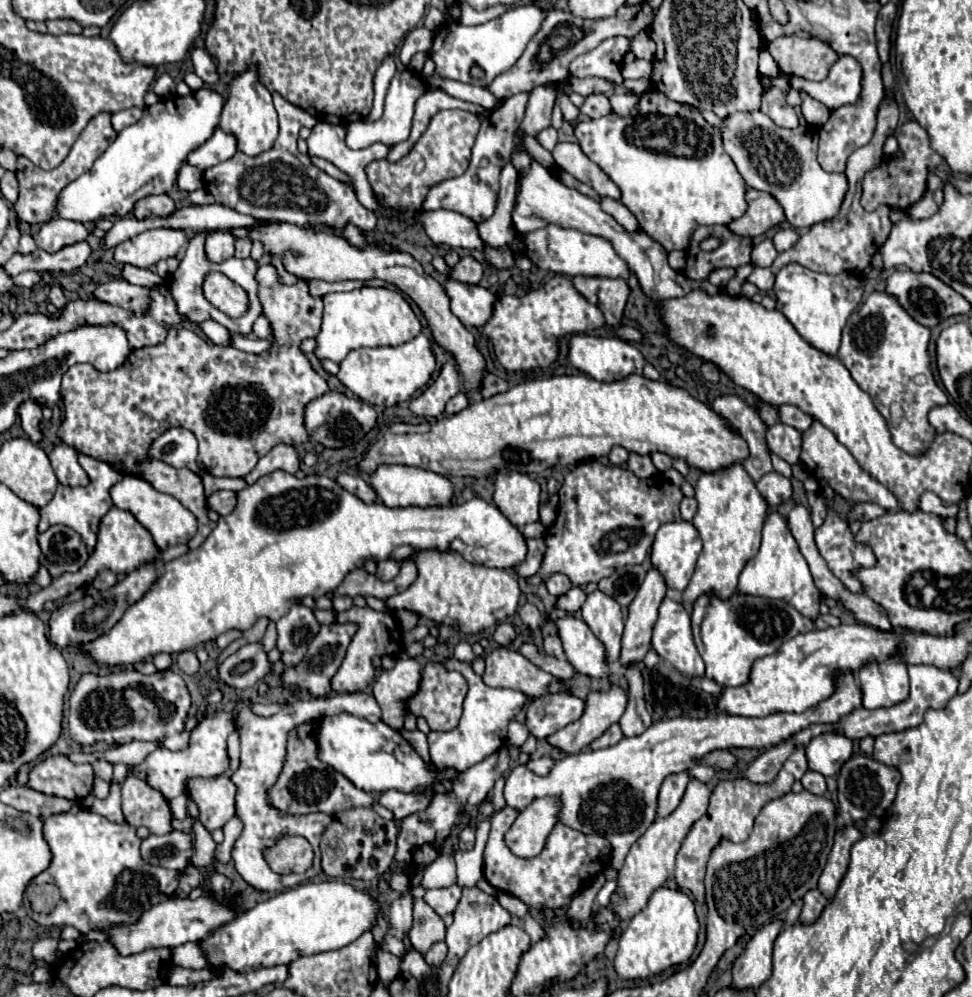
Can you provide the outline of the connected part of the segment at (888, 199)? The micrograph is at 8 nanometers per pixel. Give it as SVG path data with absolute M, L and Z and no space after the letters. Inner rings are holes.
M908 121L900 125L896 137L900 145L900 157L884 155L882 161L862 179L860 203L866 211L874 211L880 205L888 205L890 209L898 209L898 211L908 211L910 205L922 199L922 195L926 193L928 175L942 163L940 155L936 155L936 151L930 149L928 133L916 121Z

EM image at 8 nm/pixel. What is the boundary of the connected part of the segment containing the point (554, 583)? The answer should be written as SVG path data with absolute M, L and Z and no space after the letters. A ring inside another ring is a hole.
M552 575L552 577L546 581L546 589L548 589L548 593L554 595L554 597L564 595L570 587L572 587L572 583L568 583L568 577L566 577L566 575Z

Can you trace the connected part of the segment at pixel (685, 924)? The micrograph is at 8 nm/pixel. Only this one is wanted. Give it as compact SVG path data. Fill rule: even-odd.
M660 887L652 893L646 907L636 913L618 939L614 969L622 979L650 979L674 965L688 963L698 935L694 903L680 889Z

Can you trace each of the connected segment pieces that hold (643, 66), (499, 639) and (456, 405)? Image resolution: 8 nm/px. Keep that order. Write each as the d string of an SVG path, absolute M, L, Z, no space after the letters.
M634 59L632 63L622 65L622 77L624 79L648 79L652 75L652 63L644 59Z
M500 623L500 625L496 627L494 635L492 635L492 639L494 639L498 645L502 645L502 647L508 647L508 645L514 641L514 637L516 637L516 633L514 633L514 627L512 627L510 623Z
M458 393L458 395L454 395L454 397L446 403L446 415L460 413L464 407L468 407L468 399L466 399L464 393Z

